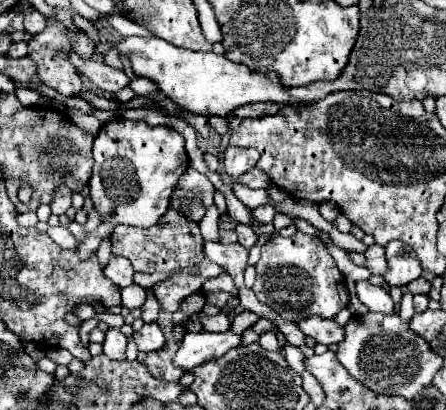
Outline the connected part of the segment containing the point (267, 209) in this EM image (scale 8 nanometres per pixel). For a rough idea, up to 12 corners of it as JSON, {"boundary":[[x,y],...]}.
{"boundary":[[272,205],[254,209],[260,223],[272,223],[276,211]]}

